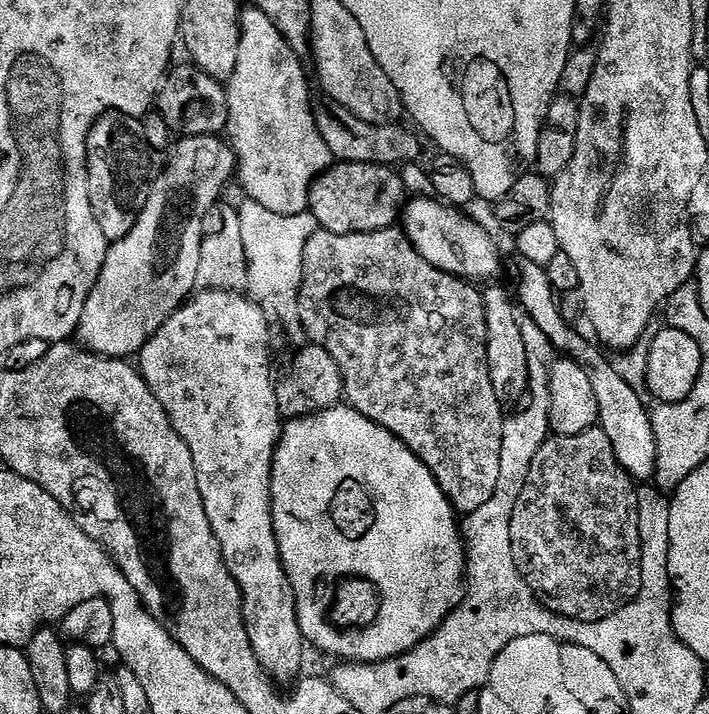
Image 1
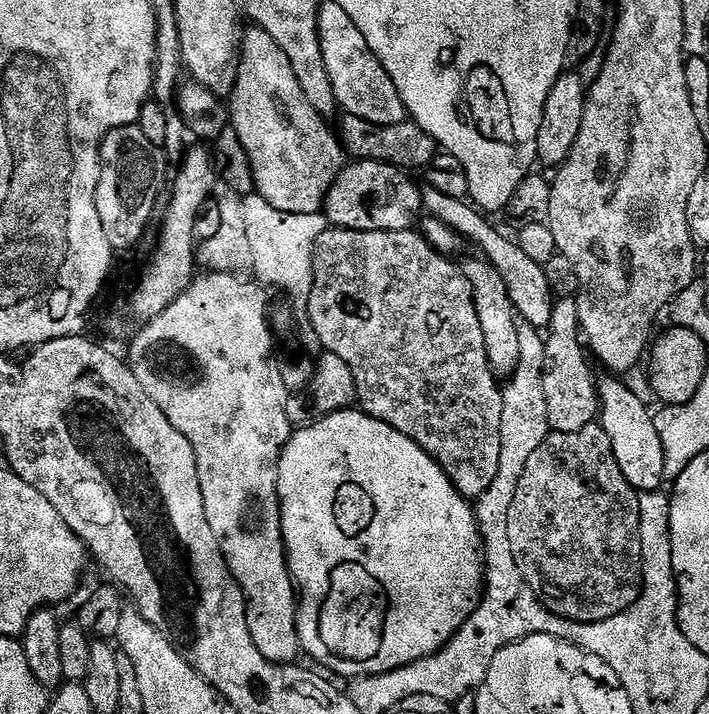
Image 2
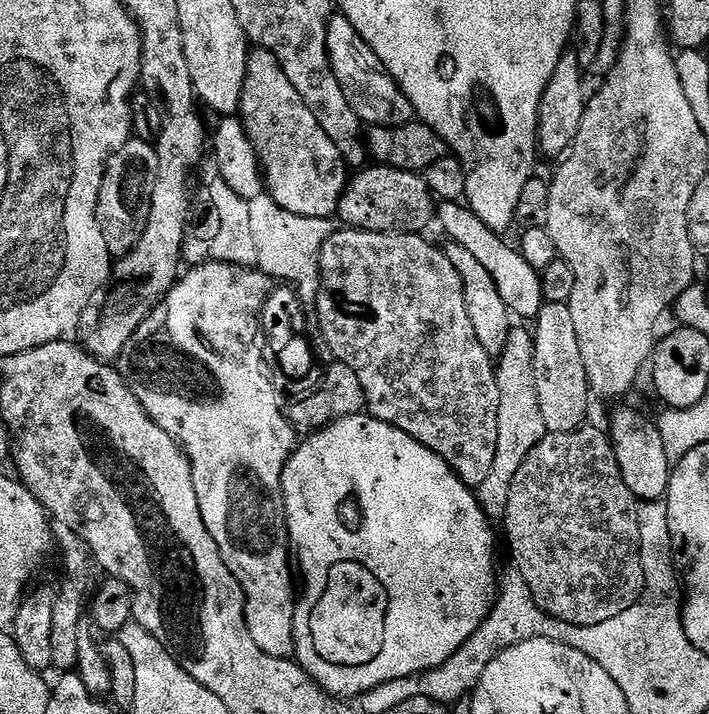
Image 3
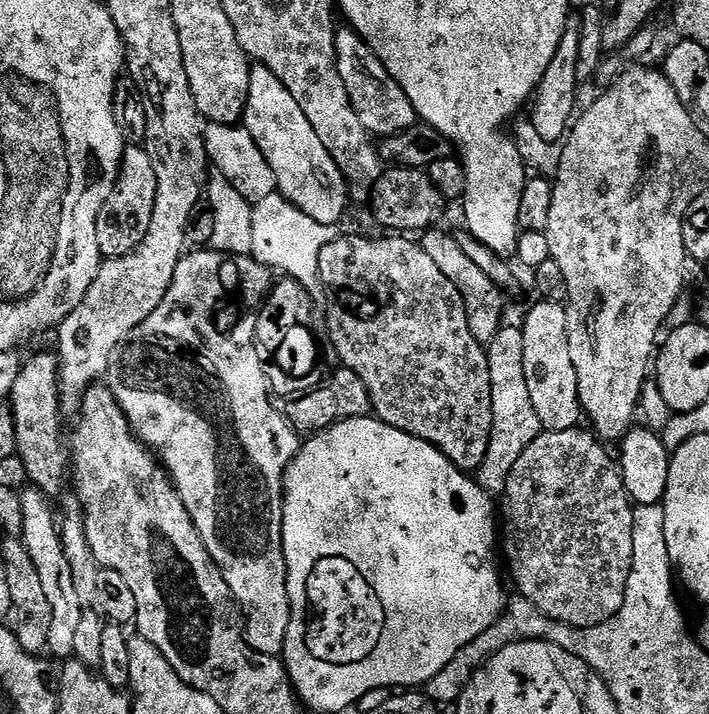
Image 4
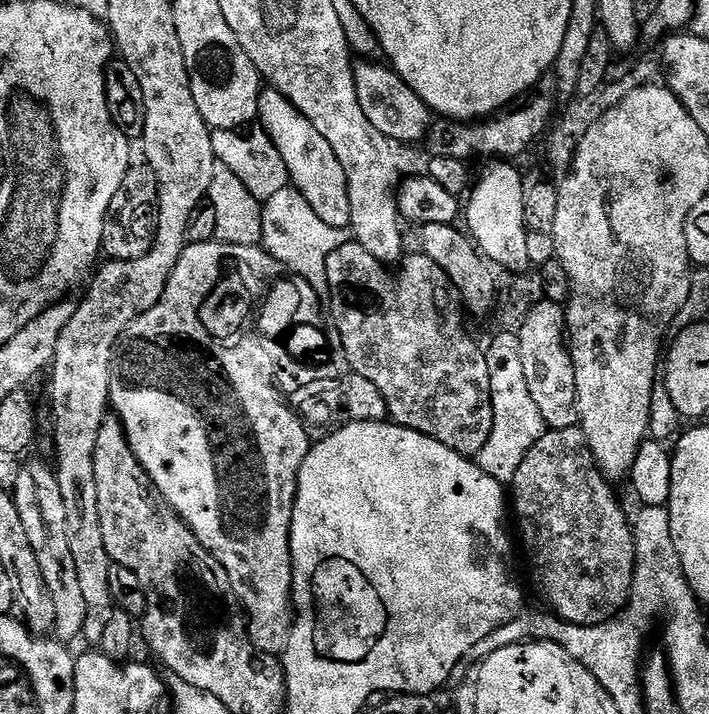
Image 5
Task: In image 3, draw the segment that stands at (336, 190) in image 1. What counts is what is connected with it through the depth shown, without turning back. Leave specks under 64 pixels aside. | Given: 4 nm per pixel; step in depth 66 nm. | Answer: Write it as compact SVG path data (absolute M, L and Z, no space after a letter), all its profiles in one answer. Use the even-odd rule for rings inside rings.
M368 166L363 170L357 171L355 175L348 181L347 188L344 189L342 198L340 199L340 206L338 209L338 220L341 220L341 225L349 228L358 228L362 232L410 232L413 234L423 233L423 228L433 227L434 221L437 219L438 201L432 195L432 191L426 186L423 175L418 172L407 172L406 170L394 170L393 168L385 168L383 166Z

